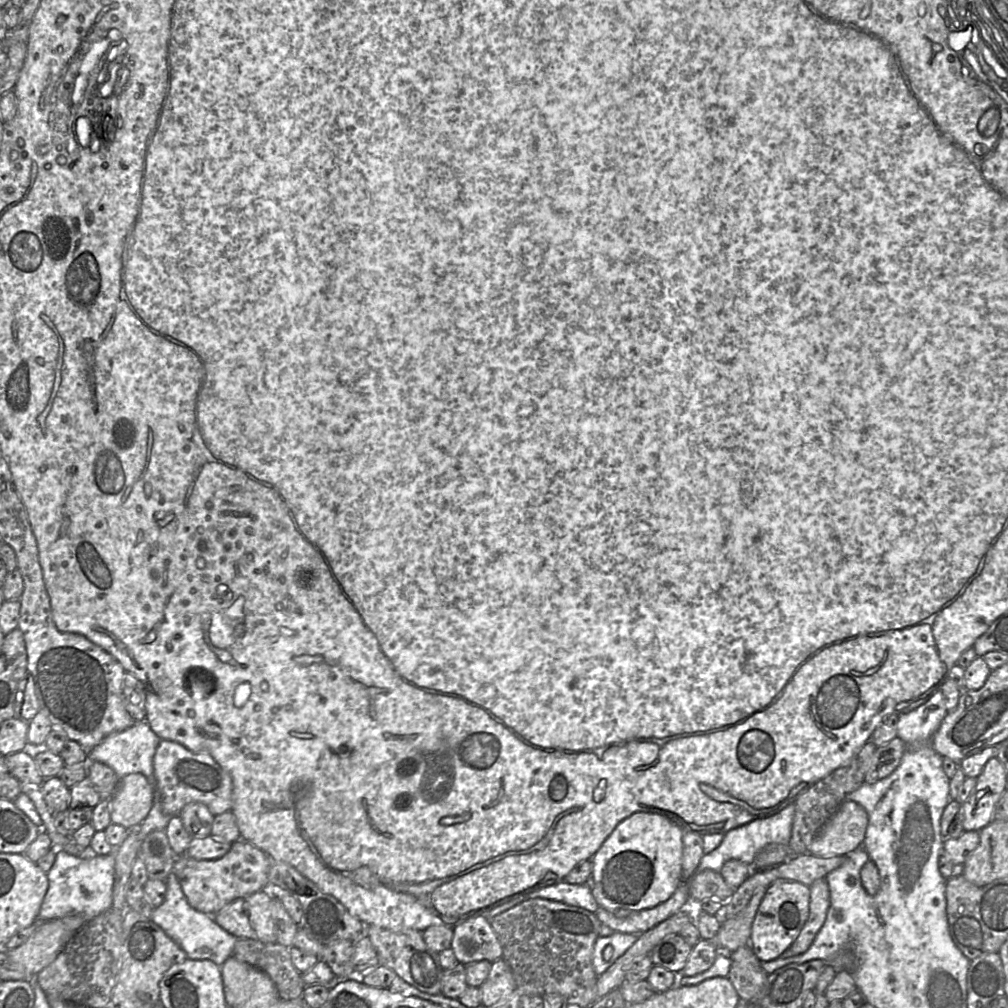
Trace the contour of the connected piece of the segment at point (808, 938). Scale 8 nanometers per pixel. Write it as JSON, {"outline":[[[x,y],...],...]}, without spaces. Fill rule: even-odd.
{"outline":[[[820,878],[810,886],[809,916],[799,935],[781,955],[782,958],[798,956],[808,950],[823,926],[830,906],[830,891],[827,880]]]}

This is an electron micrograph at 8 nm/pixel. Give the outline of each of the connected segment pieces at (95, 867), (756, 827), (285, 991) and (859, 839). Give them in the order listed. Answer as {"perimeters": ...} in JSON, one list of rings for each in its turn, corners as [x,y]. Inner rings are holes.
{"perimeters":[[[[114,848],[110,854],[92,858],[80,858],[63,850],[56,850],[56,859],[47,877],[49,886],[38,921],[48,921],[67,915],[82,915],[88,922],[112,907],[115,881]]],[[[790,804],[779,812],[752,820],[744,825],[736,827],[726,832],[720,845],[710,853],[704,854],[696,871],[706,869],[720,872],[724,863],[731,859],[736,859],[750,866],[757,852],[764,846],[771,843],[788,845],[791,837],[793,817],[795,813],[794,804]]],[[[238,939],[232,957],[248,963],[269,975],[282,1000],[302,998],[305,984],[291,961],[290,948],[279,943]]],[[[844,800],[808,846],[816,856],[847,856],[862,847],[868,814],[857,802]]]]}

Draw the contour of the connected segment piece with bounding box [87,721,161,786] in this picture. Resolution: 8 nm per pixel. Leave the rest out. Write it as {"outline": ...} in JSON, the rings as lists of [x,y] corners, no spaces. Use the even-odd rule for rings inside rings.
{"outline":[[[136,721],[131,727],[108,735],[88,754],[88,762],[98,761],[106,764],[121,779],[132,773],[143,774],[155,786],[153,759],[161,739],[145,721]]]}

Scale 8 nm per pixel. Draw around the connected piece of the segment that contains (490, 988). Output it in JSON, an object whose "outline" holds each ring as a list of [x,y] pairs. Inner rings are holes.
{"outline":[[[500,958],[491,964],[488,977],[478,989],[481,1004],[483,1006],[492,1006],[517,989],[517,980],[507,962]]]}

